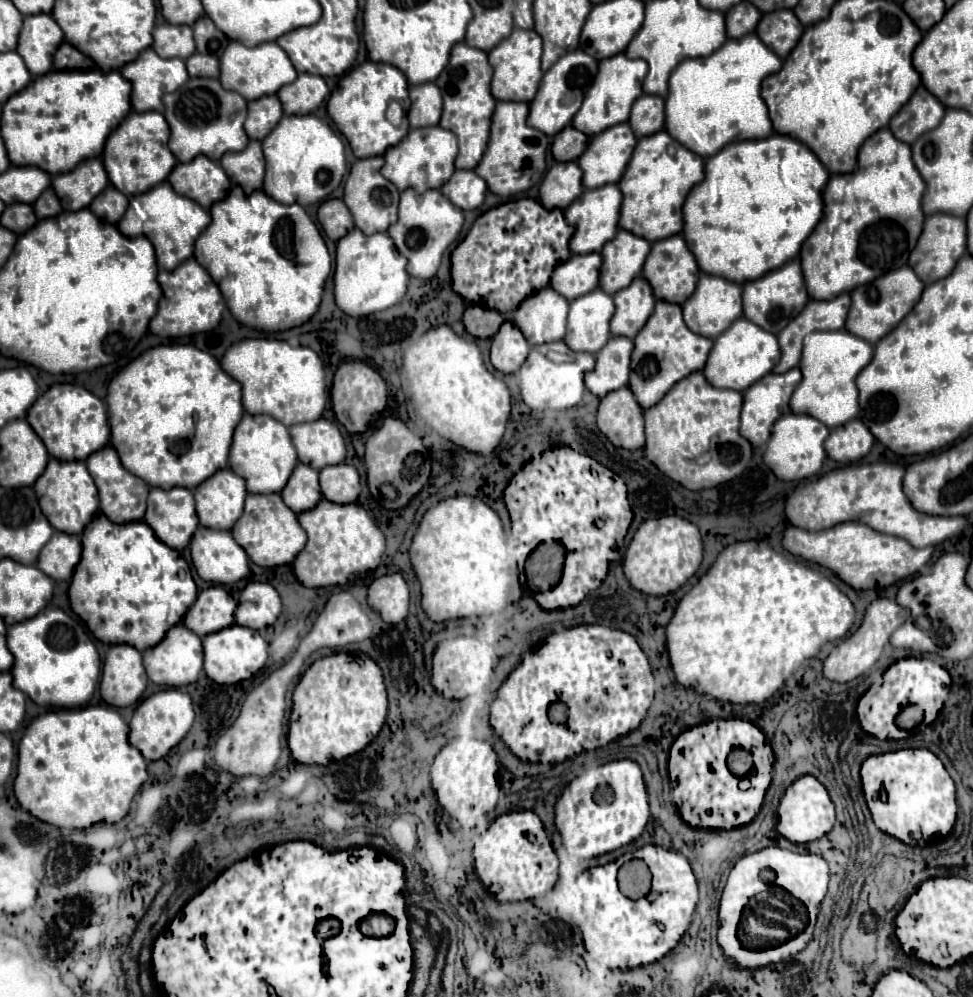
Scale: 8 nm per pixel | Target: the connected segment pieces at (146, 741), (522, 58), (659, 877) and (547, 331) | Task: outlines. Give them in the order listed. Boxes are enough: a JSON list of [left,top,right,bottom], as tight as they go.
[[129,690,195,760],[489,28,541,102],[575,844,697,970],[513,286,569,346]]

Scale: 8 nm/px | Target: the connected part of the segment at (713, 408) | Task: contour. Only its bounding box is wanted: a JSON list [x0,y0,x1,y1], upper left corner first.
[645,372,751,490]

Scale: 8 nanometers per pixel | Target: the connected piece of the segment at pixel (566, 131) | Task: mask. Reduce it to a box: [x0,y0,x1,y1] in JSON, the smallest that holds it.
[551,126,589,162]

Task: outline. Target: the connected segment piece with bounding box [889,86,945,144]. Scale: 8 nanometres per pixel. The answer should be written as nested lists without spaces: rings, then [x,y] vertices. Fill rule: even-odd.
[[[919,86],[911,100],[891,118],[889,130],[901,142],[913,144],[923,132],[937,128],[943,116],[945,106],[925,86]]]

